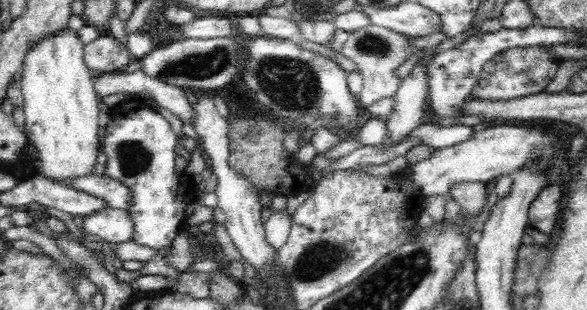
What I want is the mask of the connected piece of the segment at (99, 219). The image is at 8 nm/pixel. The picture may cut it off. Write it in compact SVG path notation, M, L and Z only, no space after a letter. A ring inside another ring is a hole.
M102 207L80 218L79 224L91 239L122 244L132 238L132 219L126 209Z

